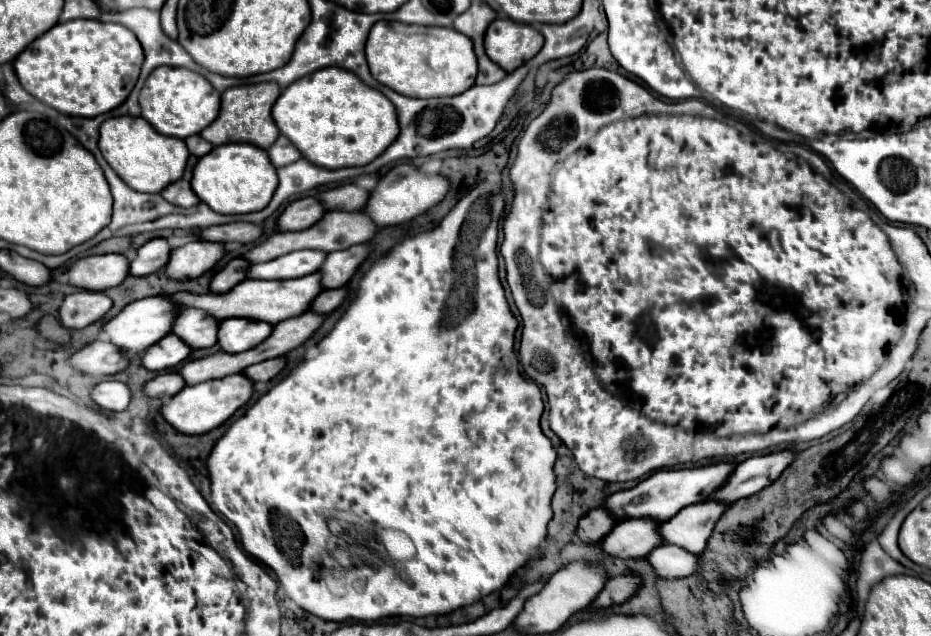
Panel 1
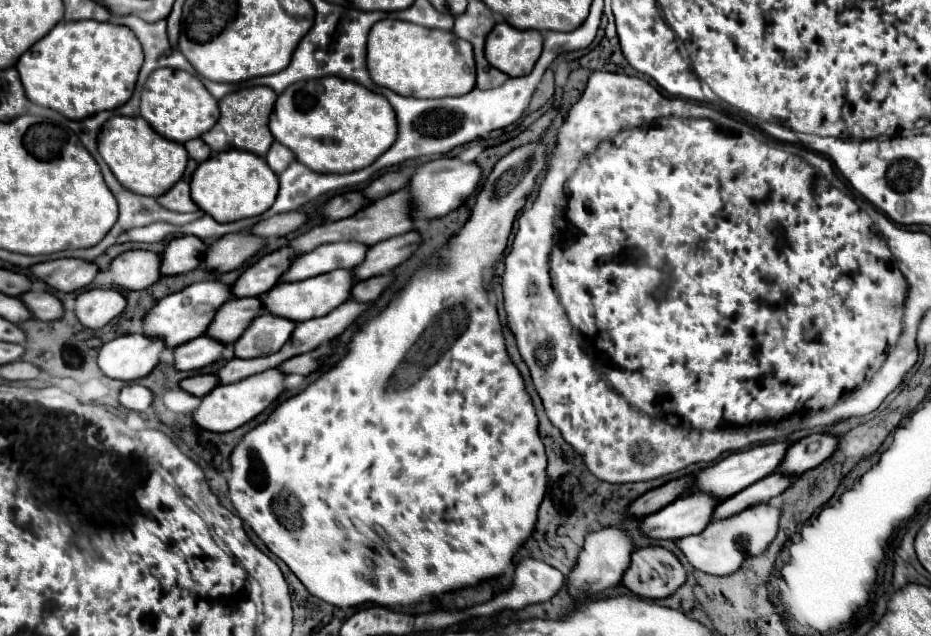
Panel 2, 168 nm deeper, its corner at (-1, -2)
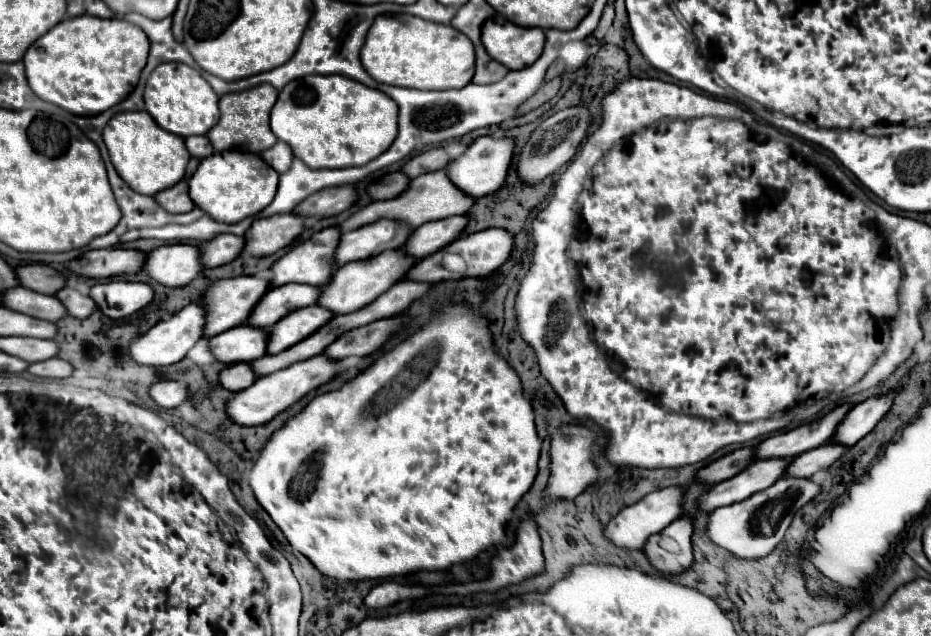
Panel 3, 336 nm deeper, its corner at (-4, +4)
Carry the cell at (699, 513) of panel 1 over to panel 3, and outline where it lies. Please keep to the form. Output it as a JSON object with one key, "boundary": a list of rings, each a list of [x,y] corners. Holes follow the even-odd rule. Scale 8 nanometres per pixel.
{"boundary":[[[828,442],[828,444],[822,444],[820,448],[808,450],[808,452],[800,454],[798,458],[792,460],[786,476],[812,478],[814,474],[818,474],[822,470],[828,470],[846,450],[848,450],[848,446],[842,446],[838,442]]]}

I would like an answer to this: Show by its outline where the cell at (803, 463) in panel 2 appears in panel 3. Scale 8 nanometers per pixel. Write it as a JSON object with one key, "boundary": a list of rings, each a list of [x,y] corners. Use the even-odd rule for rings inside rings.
{"boundary":[[[900,390],[884,394],[884,396],[874,396],[868,398],[860,404],[856,404],[846,420],[838,426],[832,442],[840,442],[846,446],[854,446],[860,438],[864,438],[866,434],[870,434],[870,430],[874,430],[874,426],[888,414],[888,410],[894,404],[894,398]]]}

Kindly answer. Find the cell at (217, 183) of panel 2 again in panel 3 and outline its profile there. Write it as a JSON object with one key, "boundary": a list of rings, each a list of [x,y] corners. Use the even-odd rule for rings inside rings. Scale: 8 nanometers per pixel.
{"boundary":[[[228,150],[216,152],[200,162],[198,170],[188,180],[188,194],[192,202],[216,222],[236,224],[248,216],[256,216],[258,212],[262,212],[274,200],[276,186],[278,172],[270,170],[270,166],[266,166],[266,162],[262,162],[258,154]]]}

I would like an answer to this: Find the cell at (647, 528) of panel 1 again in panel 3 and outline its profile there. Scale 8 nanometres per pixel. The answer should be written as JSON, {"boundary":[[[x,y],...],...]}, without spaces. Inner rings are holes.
{"boundary":[[[764,458],[764,460],[754,460],[742,474],[736,474],[730,480],[724,480],[716,484],[708,494],[700,498],[700,508],[702,510],[716,510],[720,506],[728,506],[732,502],[740,502],[754,492],[766,490],[772,486],[776,480],[786,474],[792,458]]]}

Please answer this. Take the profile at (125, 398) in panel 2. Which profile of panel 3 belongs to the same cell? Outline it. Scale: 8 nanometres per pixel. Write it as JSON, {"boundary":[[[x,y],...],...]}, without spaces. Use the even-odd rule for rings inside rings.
{"boundary":[[[162,380],[150,388],[150,396],[154,398],[154,402],[164,408],[176,408],[184,404],[188,400],[188,394],[190,394],[188,386],[180,382],[168,382],[168,380]]]}

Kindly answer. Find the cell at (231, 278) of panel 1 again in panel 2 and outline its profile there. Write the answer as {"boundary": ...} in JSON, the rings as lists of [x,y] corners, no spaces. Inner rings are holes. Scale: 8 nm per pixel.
{"boundary":[[[287,248],[265,254],[235,280],[235,284],[231,286],[233,296],[261,296],[263,292],[267,292],[267,288],[273,288],[275,282],[279,282],[279,272],[287,268],[291,258],[293,256],[291,252],[287,252]]]}

